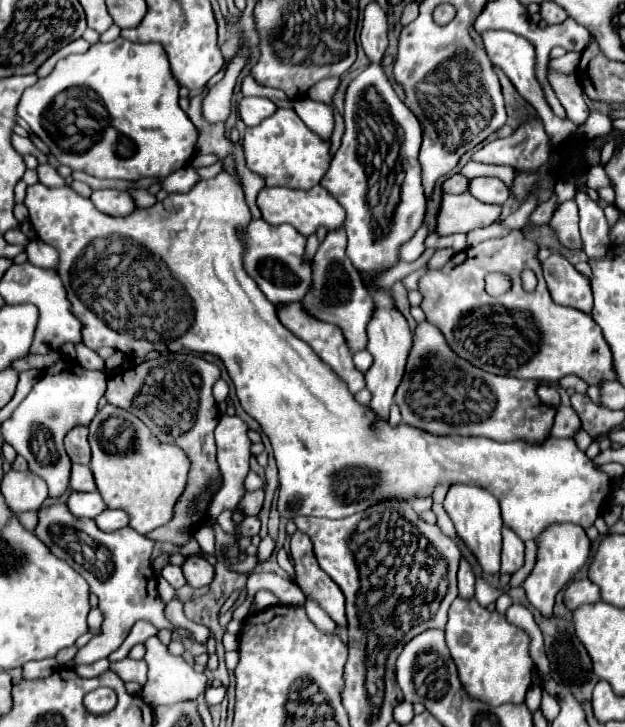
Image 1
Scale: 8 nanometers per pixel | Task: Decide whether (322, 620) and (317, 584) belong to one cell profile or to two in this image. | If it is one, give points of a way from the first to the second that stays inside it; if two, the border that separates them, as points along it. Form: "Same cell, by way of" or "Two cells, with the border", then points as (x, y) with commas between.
Two cells, with the border (305, 597), (310, 597), (316, 601), (337, 625)

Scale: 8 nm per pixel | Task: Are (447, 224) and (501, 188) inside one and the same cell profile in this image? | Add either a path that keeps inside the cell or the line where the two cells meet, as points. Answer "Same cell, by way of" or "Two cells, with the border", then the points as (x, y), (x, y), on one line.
Two cells, with the border (469, 192), (470, 194), (472, 194), (472, 196), (475, 196), (478, 200), (481, 200), (486, 204), (502, 205)

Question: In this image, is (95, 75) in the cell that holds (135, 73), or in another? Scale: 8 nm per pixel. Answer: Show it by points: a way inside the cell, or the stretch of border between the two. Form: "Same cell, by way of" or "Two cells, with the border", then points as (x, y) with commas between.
Same cell, by way of (115, 72)

